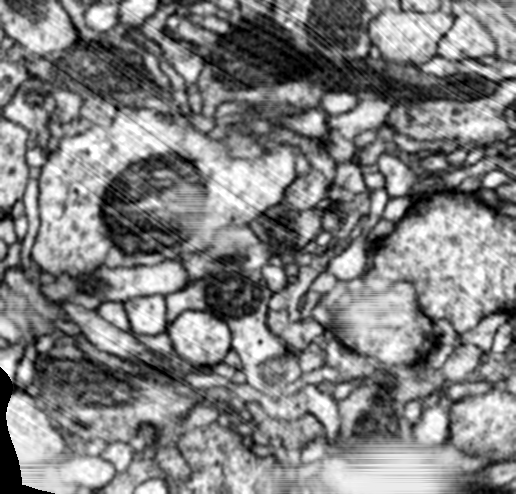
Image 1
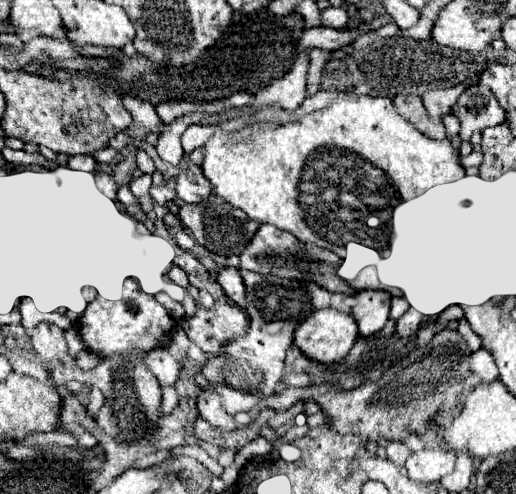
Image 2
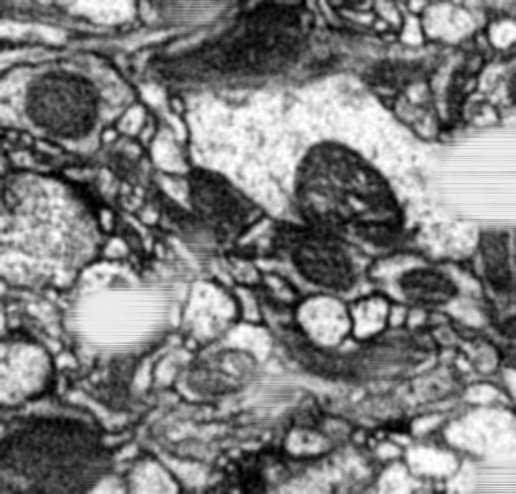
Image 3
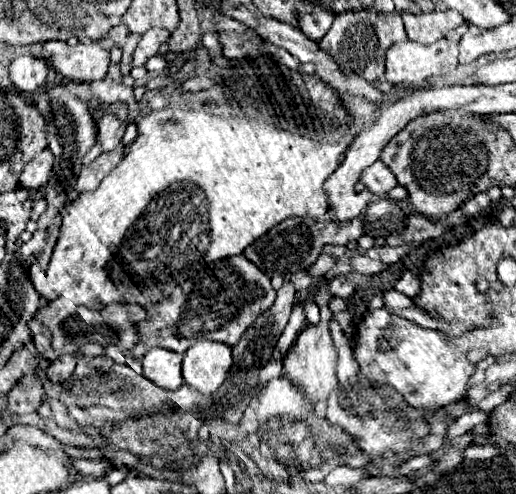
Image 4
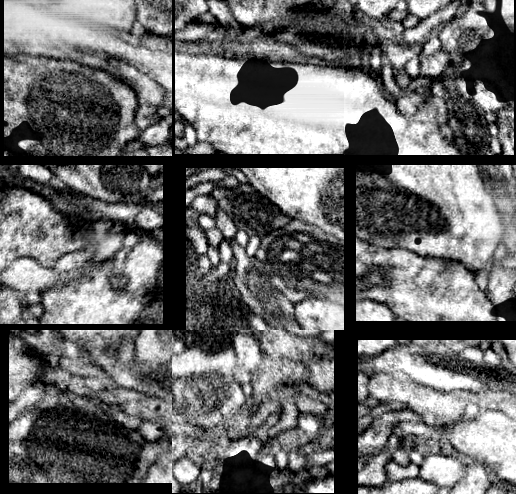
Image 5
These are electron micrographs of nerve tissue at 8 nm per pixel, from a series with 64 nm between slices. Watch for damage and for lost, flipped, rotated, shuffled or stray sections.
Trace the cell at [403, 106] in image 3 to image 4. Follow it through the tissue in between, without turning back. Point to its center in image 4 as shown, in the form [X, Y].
[89, 178]

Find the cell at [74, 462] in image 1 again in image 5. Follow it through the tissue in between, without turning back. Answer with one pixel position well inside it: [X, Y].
[443, 471]

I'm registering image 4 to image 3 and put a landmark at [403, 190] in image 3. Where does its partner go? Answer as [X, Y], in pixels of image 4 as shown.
[108, 237]

